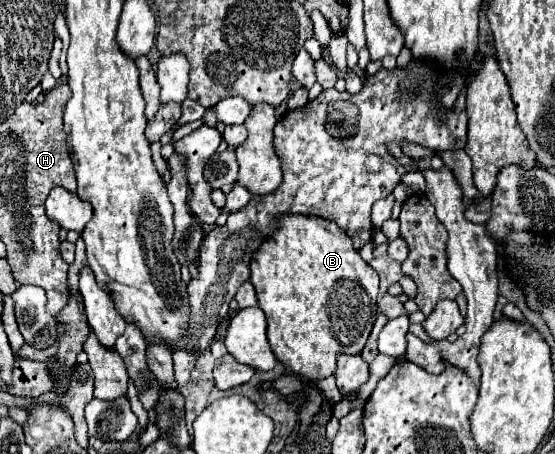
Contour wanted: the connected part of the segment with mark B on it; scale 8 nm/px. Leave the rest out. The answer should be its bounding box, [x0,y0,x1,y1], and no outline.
[251,214,379,380]

